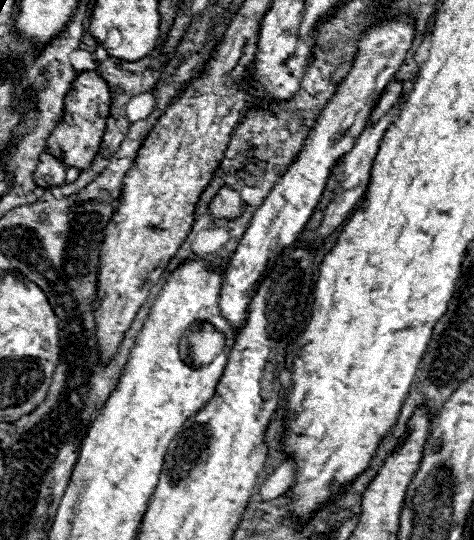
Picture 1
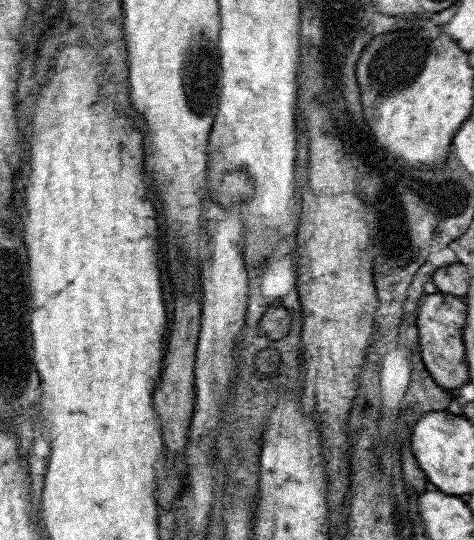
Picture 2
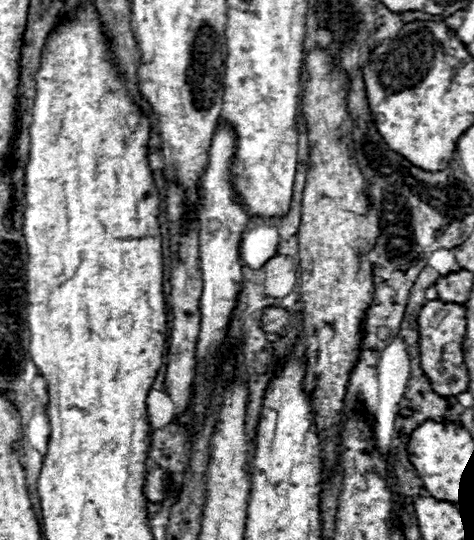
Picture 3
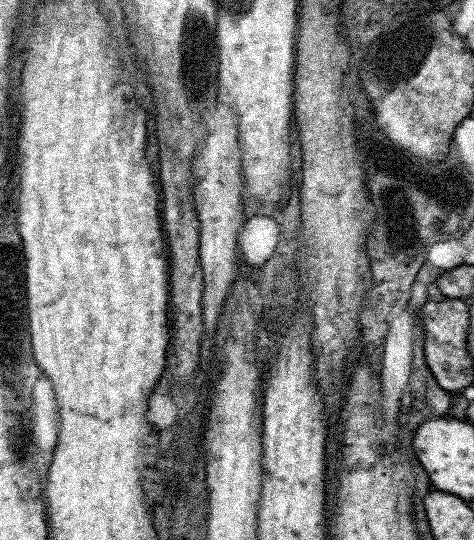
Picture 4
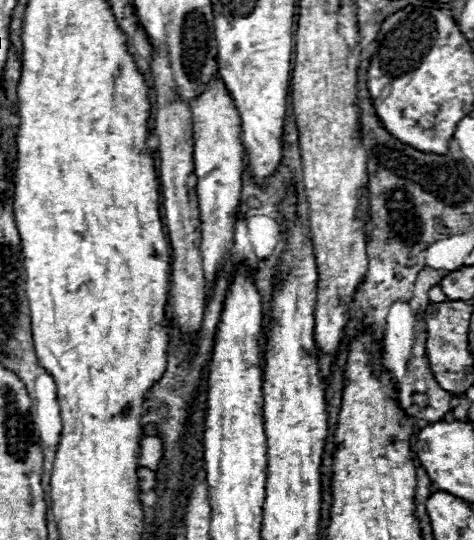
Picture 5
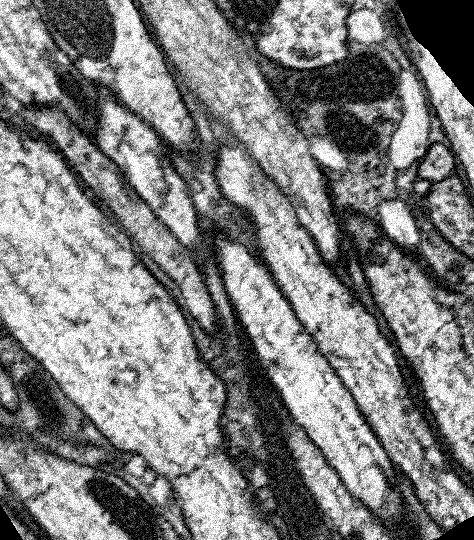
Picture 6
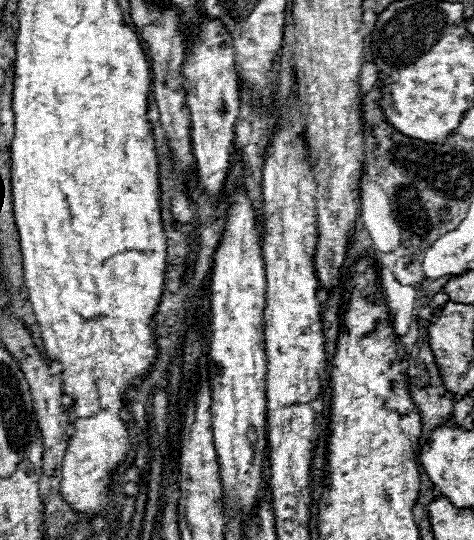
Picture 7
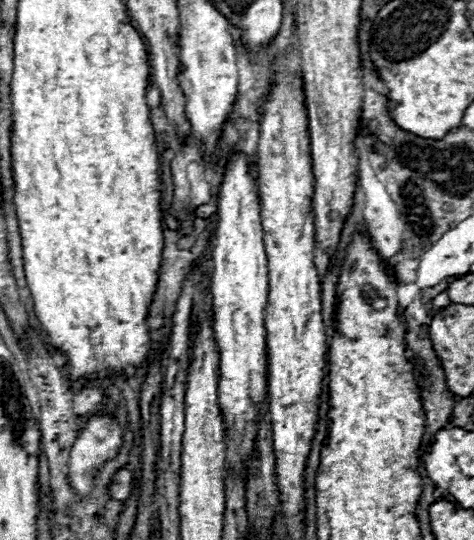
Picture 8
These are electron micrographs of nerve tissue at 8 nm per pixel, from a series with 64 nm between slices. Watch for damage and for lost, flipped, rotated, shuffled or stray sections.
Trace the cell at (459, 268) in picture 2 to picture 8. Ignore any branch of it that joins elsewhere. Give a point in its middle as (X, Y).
(465, 291)

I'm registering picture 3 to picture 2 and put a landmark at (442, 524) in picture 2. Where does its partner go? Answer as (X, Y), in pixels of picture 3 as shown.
(435, 530)

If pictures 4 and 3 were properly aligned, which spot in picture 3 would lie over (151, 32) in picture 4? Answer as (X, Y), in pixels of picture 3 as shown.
(158, 30)

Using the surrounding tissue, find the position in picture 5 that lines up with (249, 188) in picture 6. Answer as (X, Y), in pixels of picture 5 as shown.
(291, 207)

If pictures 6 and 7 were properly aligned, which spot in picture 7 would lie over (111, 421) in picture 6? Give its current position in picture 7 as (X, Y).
(50, 331)

